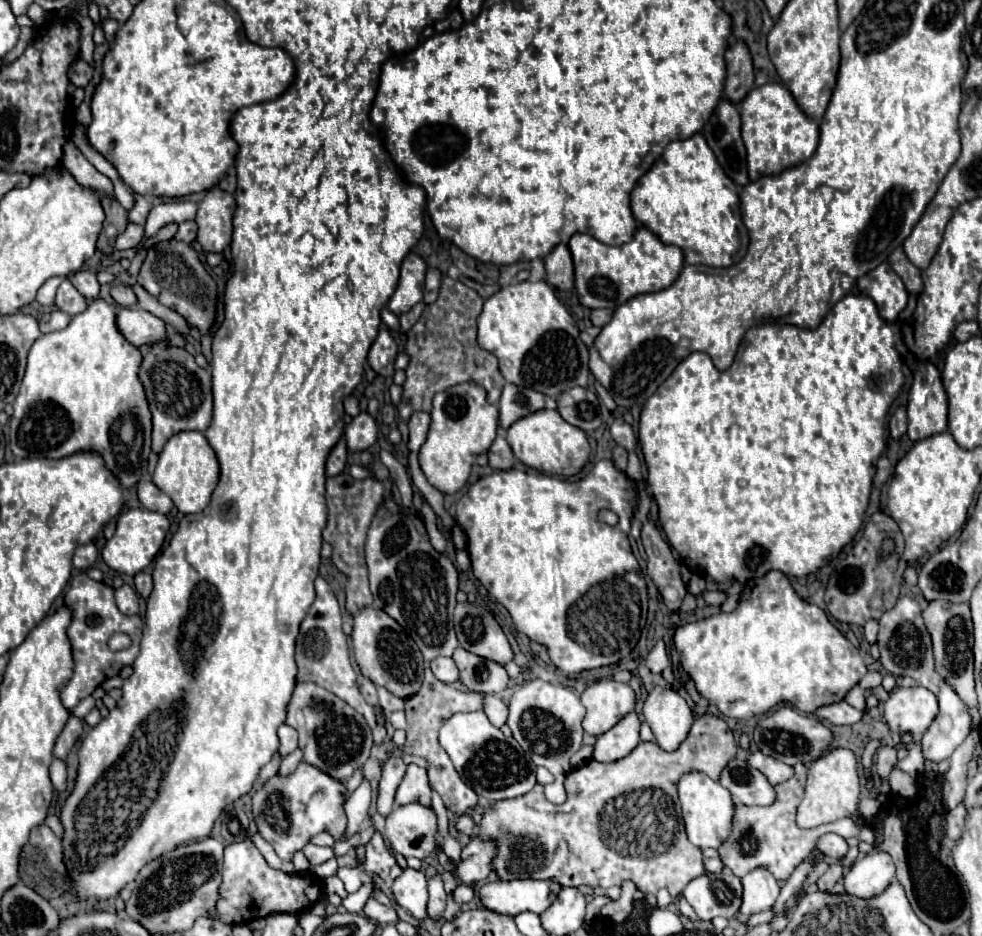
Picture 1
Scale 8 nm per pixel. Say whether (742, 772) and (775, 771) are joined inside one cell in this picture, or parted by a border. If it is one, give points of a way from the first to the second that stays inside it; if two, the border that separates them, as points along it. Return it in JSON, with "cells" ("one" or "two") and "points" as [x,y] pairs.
{"cells":"two","points":[[748,760],[748,763],[753,768],[760,770],[767,777],[767,780],[769,780],[769,782],[775,787]]}

